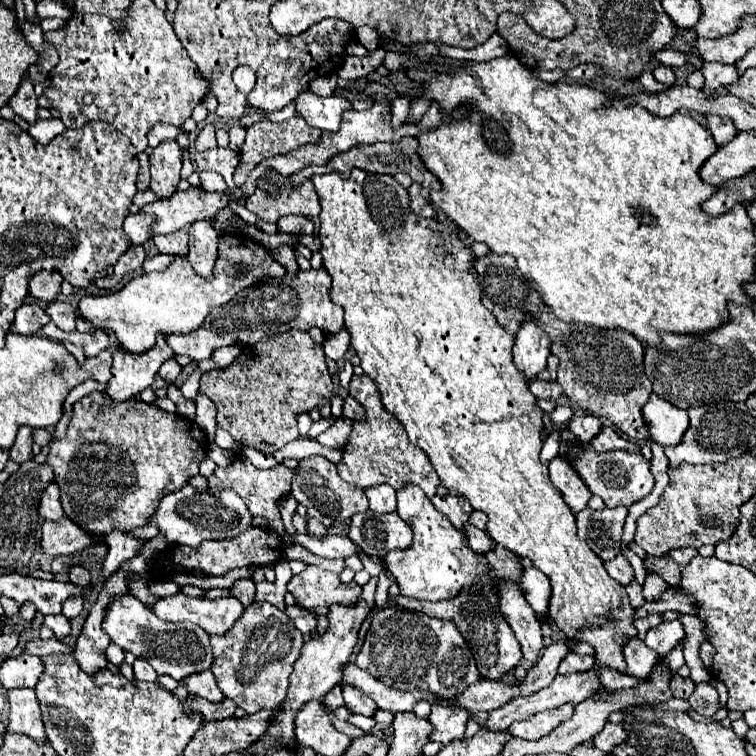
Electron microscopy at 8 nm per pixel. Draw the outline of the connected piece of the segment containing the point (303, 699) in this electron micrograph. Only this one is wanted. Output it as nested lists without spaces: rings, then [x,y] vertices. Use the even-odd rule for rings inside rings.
[[[372,577],[364,589],[360,599],[354,605],[332,605],[330,613],[328,613],[328,629],[326,633],[322,633],[320,637],[306,641],[302,647],[302,655],[300,659],[294,663],[294,671],[290,675],[290,689],[288,689],[288,697],[282,703],[282,709],[276,713],[276,721],[272,723],[272,727],[268,729],[268,735],[260,741],[254,743],[250,747],[250,751],[256,751],[258,755],[264,755],[264,751],[272,749],[272,747],[294,747],[294,731],[292,731],[292,721],[296,717],[296,711],[308,703],[310,699],[318,699],[322,701],[322,697],[342,681],[342,667],[350,661],[350,655],[356,647],[358,641],[358,629],[362,625],[362,621],[368,617],[368,613],[374,609],[376,601],[374,601],[374,593],[376,593],[376,585],[378,579]],[[280,737],[280,739],[278,739]]]

